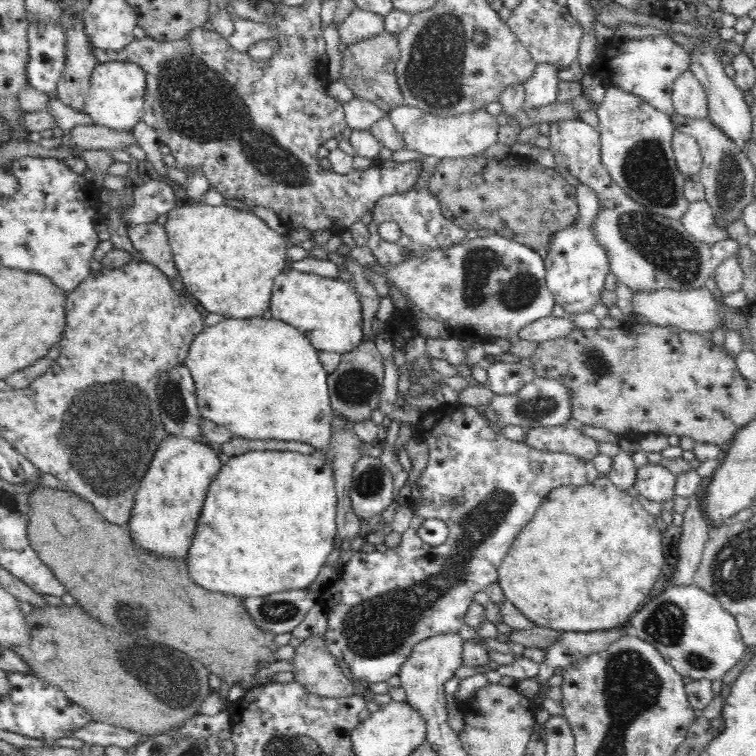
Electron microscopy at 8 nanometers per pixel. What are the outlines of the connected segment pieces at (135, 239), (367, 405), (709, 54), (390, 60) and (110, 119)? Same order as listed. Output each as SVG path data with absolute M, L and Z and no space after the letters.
M154 221L139 225L126 225L126 230L134 249L144 255L144 261L157 266L171 279L179 276L164 225Z
M372 340L364 341L350 352L341 354L338 368L327 374L329 398L335 414L352 423L370 419L372 411L376 410L380 403L385 377L384 361L382 353Z
M700 42L698 50L692 54L692 64L689 68L707 92L711 124L742 149L746 142L753 138L751 107L744 99L744 91L724 73L724 65L720 58L704 42Z
M382 31L371 39L349 45L341 54L341 79L353 90L356 97L372 101L387 116L394 108L405 104L395 71L399 58L398 34Z
M124 60L100 62L92 71L85 113L101 127L118 131L133 130L138 122L143 121L145 87L145 70L136 63Z

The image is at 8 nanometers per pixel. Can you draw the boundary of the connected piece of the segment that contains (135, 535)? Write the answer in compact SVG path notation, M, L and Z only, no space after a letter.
M166 436L154 453L132 504L127 526L134 543L158 557L185 560L196 534L205 496L221 466L210 444L189 437Z

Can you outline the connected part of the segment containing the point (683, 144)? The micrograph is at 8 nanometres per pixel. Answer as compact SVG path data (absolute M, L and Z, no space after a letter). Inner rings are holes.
M675 132L671 146L680 173L690 178L701 172L703 168L702 152L694 137Z

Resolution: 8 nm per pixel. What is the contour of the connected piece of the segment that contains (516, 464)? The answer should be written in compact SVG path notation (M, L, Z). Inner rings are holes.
M458 404L458 405L440 405L440 408L436 407L436 410L432 409L432 412L428 412L428 420L420 420L419 424L415 424L415 435L419 438L423 438L428 444L428 463L424 468L424 474L420 479L418 485L420 492L422 492L422 502L418 504L418 512L414 513L414 520L411 520L409 528L402 535L399 545L389 548L384 554L380 554L378 551L372 553L366 553L362 551L356 551L351 558L341 566L339 570L339 576L334 580L329 587L320 593L320 603L324 608L324 612L327 615L327 632L325 637L327 638L327 650L336 658L337 662L345 663L345 667L350 669L351 673L354 673L356 677L362 683L368 682L386 682L392 676L397 676L402 668L402 664L412 656L414 647L428 638L434 638L434 636L444 636L444 634L459 634L461 629L465 625L463 618L468 610L468 607L474 601L474 593L478 593L486 589L490 584L499 582L498 569L510 550L512 543L516 540L519 532L525 527L528 520L532 520L534 512L536 512L538 506L542 504L545 496L553 489L564 485L580 485L584 486L589 482L594 482L599 476L598 470L594 467L594 463L590 460L584 460L577 456L568 453L556 453L541 451L529 447L524 441L514 441L506 438L502 433L497 433L496 428L492 426L486 416L481 413L481 408L472 407L470 405ZM455 498L459 505L452 507L450 500ZM428 518L440 518L443 520L449 528L449 535L444 543L438 546L431 546L424 543L418 535L418 528Z

